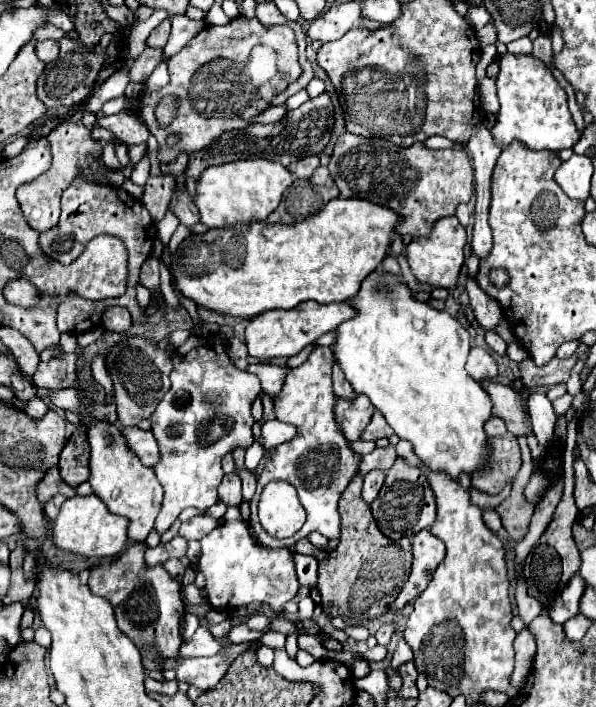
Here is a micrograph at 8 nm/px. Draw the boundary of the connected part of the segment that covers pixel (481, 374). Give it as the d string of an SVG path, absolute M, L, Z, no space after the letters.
M471 348L465 368L467 368L467 374L477 382L497 376L497 364L493 356L483 348Z

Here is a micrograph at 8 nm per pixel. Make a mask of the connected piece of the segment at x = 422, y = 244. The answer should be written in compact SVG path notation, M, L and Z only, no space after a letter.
M455 216L441 218L437 224L433 224L431 236L427 238L415 238L411 244L407 244L407 262L411 266L411 272L415 278L423 284L429 284L433 288L451 288L451 286L439 286L439 284L455 284L461 264L463 264L463 248L467 244L465 228L459 224Z

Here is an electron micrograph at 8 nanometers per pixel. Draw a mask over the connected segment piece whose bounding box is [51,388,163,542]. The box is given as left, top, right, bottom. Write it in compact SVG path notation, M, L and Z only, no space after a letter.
M79 388L51 392L51 402L57 408L71 410L71 412L79 414L83 418L83 422L89 424L89 446L91 446L89 484L93 486L93 492L107 504L109 512L129 520L129 530L127 530L129 540L145 542L147 534L153 530L153 524L155 524L155 518L159 514L161 500L163 500L163 488L161 488L157 476L153 476L153 470L145 468L139 460L135 460L135 456L131 456L131 452L127 452L125 440L115 424L97 422L97 420L83 416L79 412L79 404L81 404L81 390Z

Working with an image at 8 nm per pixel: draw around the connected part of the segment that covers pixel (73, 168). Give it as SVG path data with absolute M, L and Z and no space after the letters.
M63 122L63 124L59 124L49 134L49 142L51 142L51 154L53 154L51 168L41 178L35 178L33 182L17 188L17 202L23 210L23 216L29 222L29 226L37 232L45 232L45 230L57 226L57 220L59 220L59 214L61 214L61 204L59 204L61 194L73 182L75 176L85 172L87 180L95 182L93 174L87 170L87 158L89 156L99 156L101 158L101 152L103 152L103 148L97 142L93 142L93 138L91 138L89 130L83 126L83 122Z

